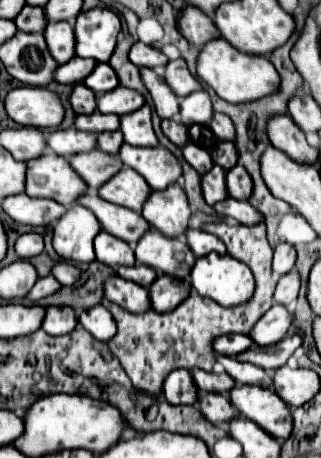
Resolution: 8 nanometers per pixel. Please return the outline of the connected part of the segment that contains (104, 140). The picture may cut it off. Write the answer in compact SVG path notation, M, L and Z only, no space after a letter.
M115 130L115 132L101 132L99 134L99 148L103 150L103 152L107 152L107 154L119 154L119 148L121 148L121 144L123 144L125 140L123 140L123 136L121 136L121 130Z

